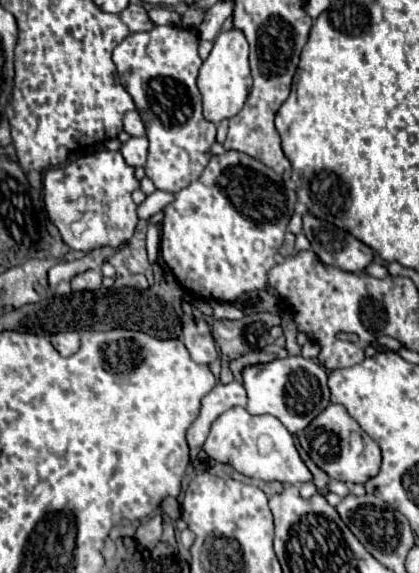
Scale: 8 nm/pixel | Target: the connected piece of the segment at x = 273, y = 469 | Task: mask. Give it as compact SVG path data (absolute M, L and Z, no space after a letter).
M231 407L211 423L203 451L217 463L227 463L253 479L281 481L289 485L311 481L311 473L295 449L293 435L283 427L283 423L271 415L251 415L243 407Z

